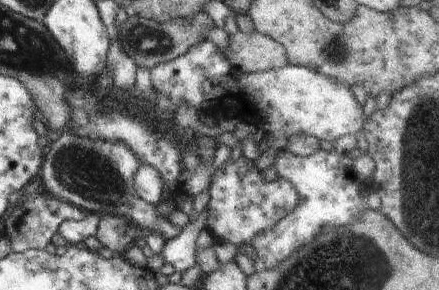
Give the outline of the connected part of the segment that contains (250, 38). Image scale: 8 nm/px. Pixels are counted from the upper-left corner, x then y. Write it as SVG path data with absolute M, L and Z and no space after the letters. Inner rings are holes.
M241 30L229 37L226 58L242 72L267 72L289 65L286 49L270 37L255 31L247 35Z

